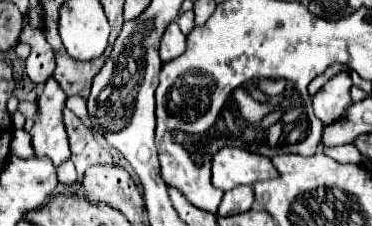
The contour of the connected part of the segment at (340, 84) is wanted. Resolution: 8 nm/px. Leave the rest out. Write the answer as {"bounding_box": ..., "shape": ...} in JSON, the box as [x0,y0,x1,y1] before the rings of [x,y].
{"bounding_box":[313,70,351,124],"shape":[[[347,70],[335,74],[315,96],[313,96],[313,108],[315,108],[315,116],[325,122],[331,124],[335,122],[347,108],[347,104],[351,104],[349,98],[349,88],[351,88],[351,74]]]}

